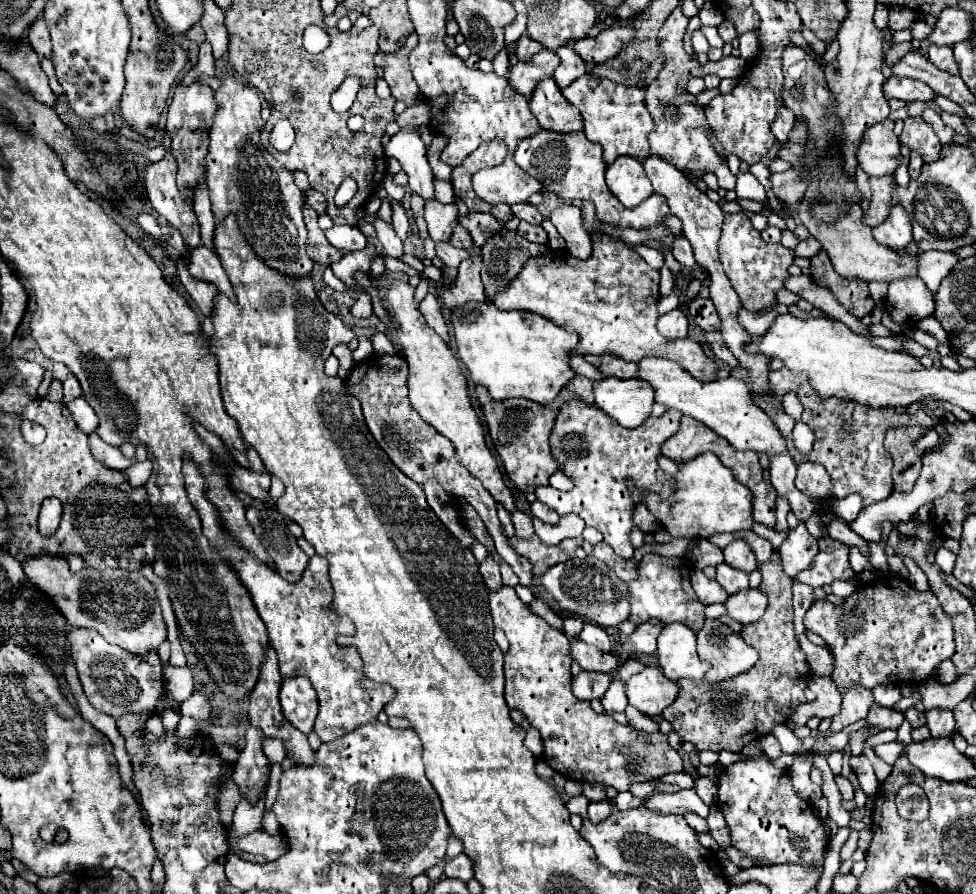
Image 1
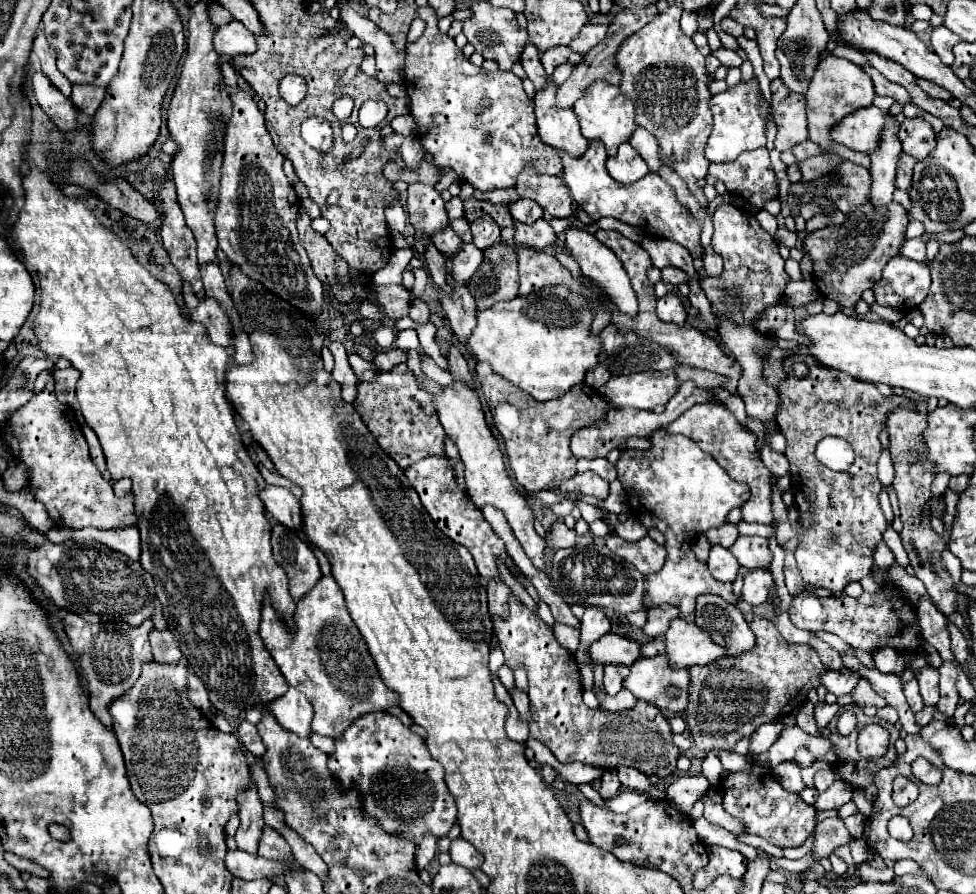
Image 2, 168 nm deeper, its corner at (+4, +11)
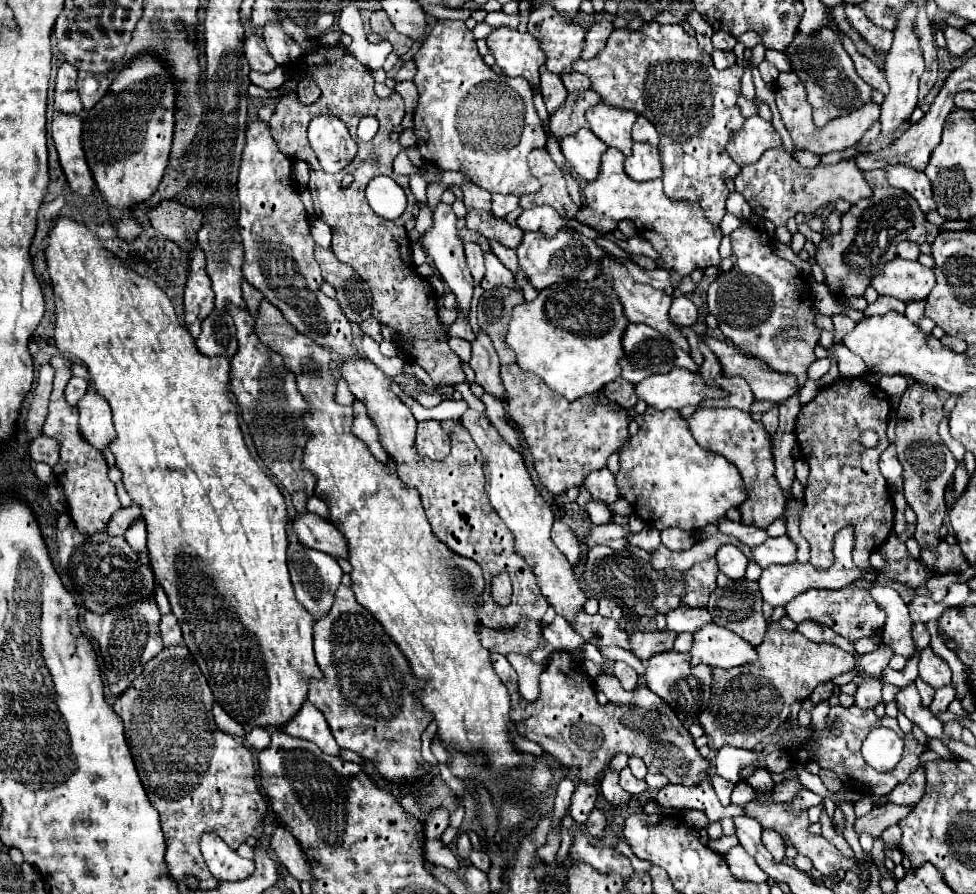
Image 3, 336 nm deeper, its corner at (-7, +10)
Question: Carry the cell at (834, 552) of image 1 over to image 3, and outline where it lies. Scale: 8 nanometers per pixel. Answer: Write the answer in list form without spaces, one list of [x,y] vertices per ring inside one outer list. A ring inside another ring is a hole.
[[[847,380],[821,388],[821,392],[805,404],[797,416],[795,434],[803,460],[809,464],[809,482],[805,488],[805,510],[801,514],[801,534],[811,546],[811,564],[817,568],[829,568],[833,564],[833,538],[835,534],[851,526],[855,530],[853,562],[861,570],[869,570],[869,556],[877,550],[893,530],[893,502],[887,480],[879,472],[879,456],[889,446],[887,440],[887,416],[889,396],[861,380]],[[865,428],[875,428],[881,436],[879,446],[865,450],[851,448],[859,444],[859,434]]]

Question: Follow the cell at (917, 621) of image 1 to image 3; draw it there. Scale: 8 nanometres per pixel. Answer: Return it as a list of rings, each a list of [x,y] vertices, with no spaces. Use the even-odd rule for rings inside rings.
[[[855,584],[843,586],[839,590],[819,590],[811,588],[805,590],[803,594],[795,596],[787,606],[785,606],[785,616],[791,618],[793,622],[805,622],[805,620],[815,620],[825,626],[829,626],[835,634],[847,638],[849,642],[855,642],[859,638],[867,638],[871,634],[877,634],[885,626],[885,612],[883,608],[877,606],[877,602],[871,598],[867,588],[859,588]]]

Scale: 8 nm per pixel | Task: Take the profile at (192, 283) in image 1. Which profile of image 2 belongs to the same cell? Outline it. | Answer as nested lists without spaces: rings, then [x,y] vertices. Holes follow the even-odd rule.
[[[184,281],[184,305],[186,305],[186,313],[200,321],[206,329],[208,329],[208,335],[212,339],[212,343],[216,345],[222,345],[222,347],[228,347],[230,345],[230,321],[228,321],[228,315],[226,311],[222,309],[222,305],[212,299],[212,297],[204,297],[204,299],[198,299],[198,295],[194,295],[194,291],[190,291],[192,287],[188,287],[188,281]]]

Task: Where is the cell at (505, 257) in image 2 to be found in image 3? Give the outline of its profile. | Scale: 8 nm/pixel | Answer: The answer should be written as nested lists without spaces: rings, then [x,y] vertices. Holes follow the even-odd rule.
[[[495,288],[495,292],[485,292],[479,300],[479,326],[493,340],[493,346],[499,354],[501,364],[513,364],[515,354],[505,344],[507,326],[511,320],[511,310],[517,304],[523,304],[525,298],[521,292],[507,292],[507,288]]]

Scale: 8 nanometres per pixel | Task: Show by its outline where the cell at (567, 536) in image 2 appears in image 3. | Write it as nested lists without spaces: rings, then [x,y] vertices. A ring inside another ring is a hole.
[[[615,522],[611,524],[603,524],[603,526],[595,526],[593,534],[587,536],[587,544],[589,546],[609,546],[613,550],[627,550],[629,548],[629,526],[619,526]]]

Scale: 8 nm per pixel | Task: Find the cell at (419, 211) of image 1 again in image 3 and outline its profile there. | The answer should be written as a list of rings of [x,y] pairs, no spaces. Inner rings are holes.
[[[459,312],[459,316],[457,316],[457,320],[451,324],[451,336],[459,336],[459,338],[463,338],[463,340],[467,340],[467,342],[471,342],[471,338],[475,338],[475,334],[471,332],[469,322],[463,318],[461,312]]]

